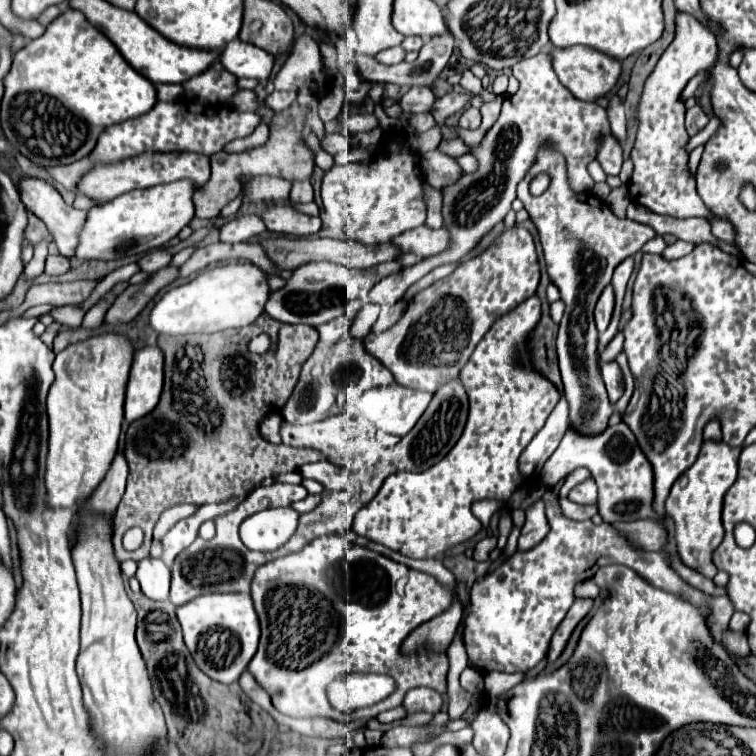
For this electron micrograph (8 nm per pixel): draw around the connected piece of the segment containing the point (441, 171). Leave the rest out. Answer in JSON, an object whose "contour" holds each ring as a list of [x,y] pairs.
{"contour":[[[431,150],[423,154],[423,170],[425,170],[427,182],[439,192],[443,192],[445,186],[451,186],[463,176],[463,170],[459,168],[457,160],[439,150]]]}

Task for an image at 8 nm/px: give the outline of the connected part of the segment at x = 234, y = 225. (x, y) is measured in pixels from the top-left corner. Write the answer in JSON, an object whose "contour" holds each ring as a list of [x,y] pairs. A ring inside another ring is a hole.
{"contour":[[[249,214],[249,216],[237,216],[237,220],[227,222],[221,228],[221,242],[237,244],[237,242],[249,242],[251,238],[263,234],[267,228],[261,220],[261,216]]]}

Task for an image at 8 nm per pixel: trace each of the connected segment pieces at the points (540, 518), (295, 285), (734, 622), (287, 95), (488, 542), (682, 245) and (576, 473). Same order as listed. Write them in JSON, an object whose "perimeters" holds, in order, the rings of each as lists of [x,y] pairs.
{"perimeters":[[[[535,502],[531,508],[527,508],[527,520],[521,528],[521,536],[519,536],[519,550],[529,550],[533,546],[537,546],[549,532],[549,522],[545,516],[545,504],[543,502]]],[[[311,262],[311,264],[299,266],[293,272],[293,276],[287,280],[285,288],[271,292],[265,312],[279,322],[307,324],[307,326],[317,328],[345,312],[343,308],[347,302],[347,284],[349,282],[353,282],[353,272],[341,264]]],[[[735,612],[733,618],[731,618],[731,622],[729,622],[729,628],[735,630],[735,632],[737,632],[737,630],[739,630],[739,632],[745,632],[747,626],[749,626],[749,616],[743,614],[743,612]]],[[[273,90],[271,94],[267,94],[267,98],[263,100],[263,104],[267,108],[271,108],[273,112],[281,112],[281,110],[289,108],[295,102],[295,98],[297,98],[295,92],[279,92],[279,90]]],[[[485,538],[485,540],[481,540],[481,542],[475,546],[473,560],[477,560],[477,562],[489,560],[489,552],[491,552],[495,546],[497,546],[497,538]]],[[[677,240],[675,244],[671,244],[671,246],[667,246],[667,248],[663,250],[663,258],[677,260],[677,258],[689,254],[689,250],[693,250],[693,248],[695,248],[695,244],[687,244],[687,242],[683,242],[683,240]]],[[[577,468],[577,470],[573,470],[573,472],[565,478],[565,482],[563,482],[561,490],[559,490],[559,496],[561,496],[561,498],[565,498],[565,496],[569,494],[569,490],[571,490],[571,488],[575,488],[575,486],[577,486],[577,484],[581,484],[581,482],[585,482],[587,478],[591,478],[591,472],[589,472],[587,468]]]]}

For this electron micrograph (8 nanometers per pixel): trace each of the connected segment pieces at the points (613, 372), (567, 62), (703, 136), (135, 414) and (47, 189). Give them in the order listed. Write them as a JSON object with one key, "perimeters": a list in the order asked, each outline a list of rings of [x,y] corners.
{"perimeters":[[[[615,360],[607,362],[607,364],[601,364],[601,374],[603,374],[605,386],[607,386],[607,392],[609,392],[609,400],[617,402],[623,396],[623,390],[625,390],[623,388],[623,374],[621,374],[619,364]]],[[[571,46],[565,50],[553,48],[551,56],[553,56],[553,68],[555,68],[555,74],[559,76],[559,82],[577,100],[583,100],[583,102],[595,102],[597,98],[609,94],[621,76],[621,62],[617,62],[593,48],[585,48],[585,46]]],[[[711,118],[709,120],[709,124],[699,132],[699,134],[695,134],[693,138],[689,138],[689,144],[687,144],[687,152],[691,152],[691,150],[695,150],[697,146],[701,146],[701,144],[705,144],[709,138],[711,138],[711,134],[715,132],[715,128],[719,126],[719,122],[715,120],[715,118]]],[[[147,346],[135,352],[125,398],[125,420],[133,422],[147,416],[159,402],[163,388],[163,352]]],[[[25,178],[19,192],[25,208],[45,222],[59,252],[63,256],[73,256],[79,244],[79,232],[87,220],[87,212],[65,204],[51,184],[37,178]]]]}

